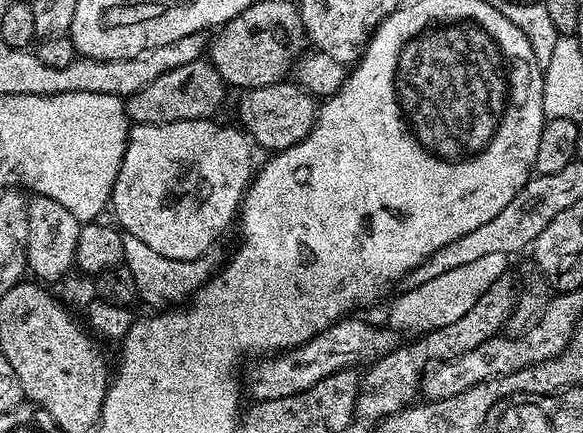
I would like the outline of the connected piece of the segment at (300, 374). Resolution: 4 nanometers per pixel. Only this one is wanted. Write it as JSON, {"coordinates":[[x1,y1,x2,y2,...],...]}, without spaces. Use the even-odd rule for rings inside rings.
{"coordinates":[[344,318,324,332,318,332,314,338,298,348,288,348,287,351,270,358,260,359,256,363,260,364,251,372,250,399,258,402,301,394,333,374,359,366,355,364,366,365,368,362,380,360,397,347,396,333,390,327,374,328,363,320,355,319,359,318]]}

